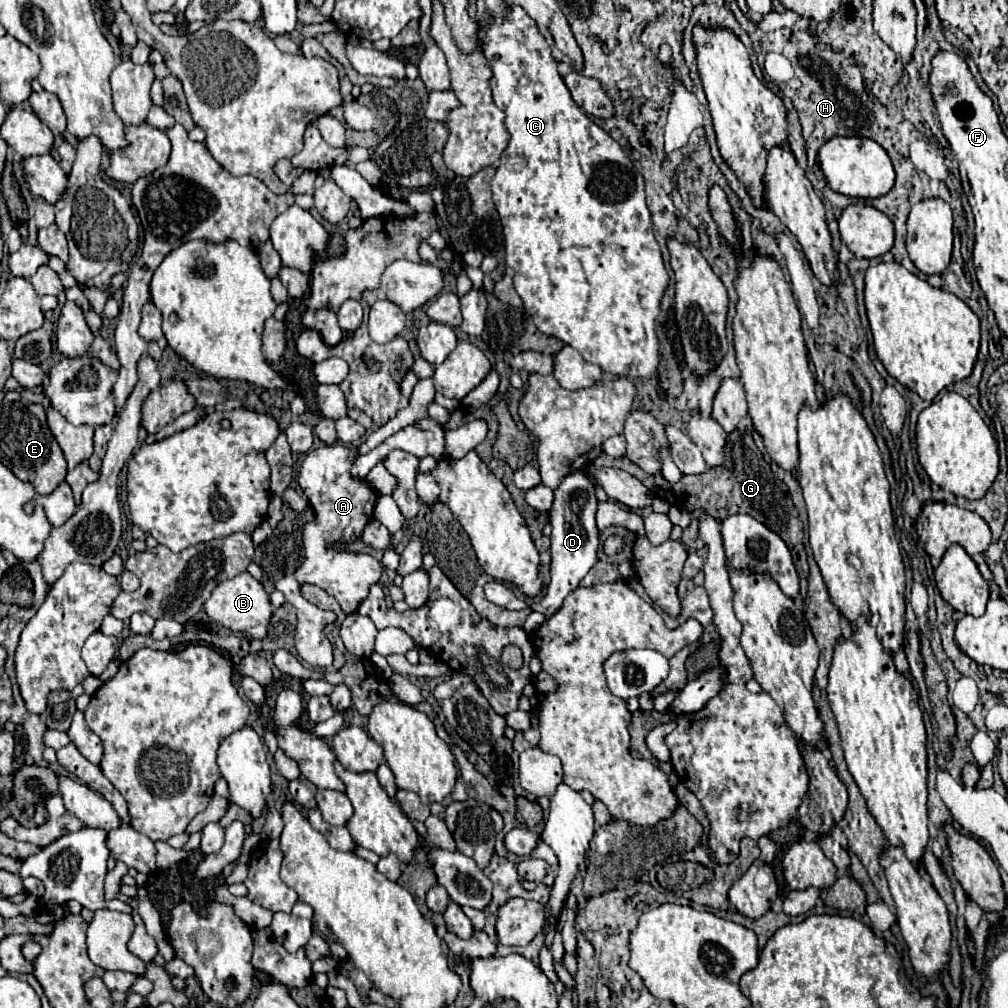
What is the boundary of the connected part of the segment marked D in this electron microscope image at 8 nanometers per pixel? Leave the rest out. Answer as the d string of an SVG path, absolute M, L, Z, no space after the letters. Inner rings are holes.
M578 471L578 473L566 475L554 495L556 495L556 499L550 509L550 523L552 523L550 585L546 589L546 595L530 605L532 611L546 615L546 619L552 617L562 607L564 597L580 585L580 581L586 577L586 573L592 569L592 565L598 561L596 551L598 551L598 535L600 535L596 521L594 521L598 501L596 501L594 487L588 481L586 473Z

